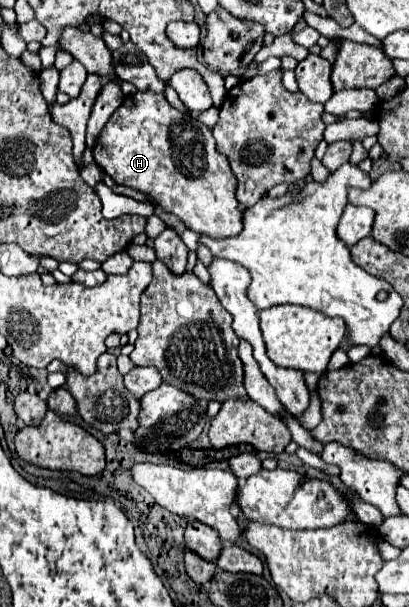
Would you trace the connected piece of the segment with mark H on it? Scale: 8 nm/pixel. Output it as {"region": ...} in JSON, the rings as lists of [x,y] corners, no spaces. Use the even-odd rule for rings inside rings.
{"region":[[[134,93],[126,97],[102,129],[94,157],[116,183],[150,195],[200,235],[226,239],[236,237],[244,227],[236,199],[236,177],[226,157],[216,151],[212,131],[196,117],[172,109],[162,93]]]}

